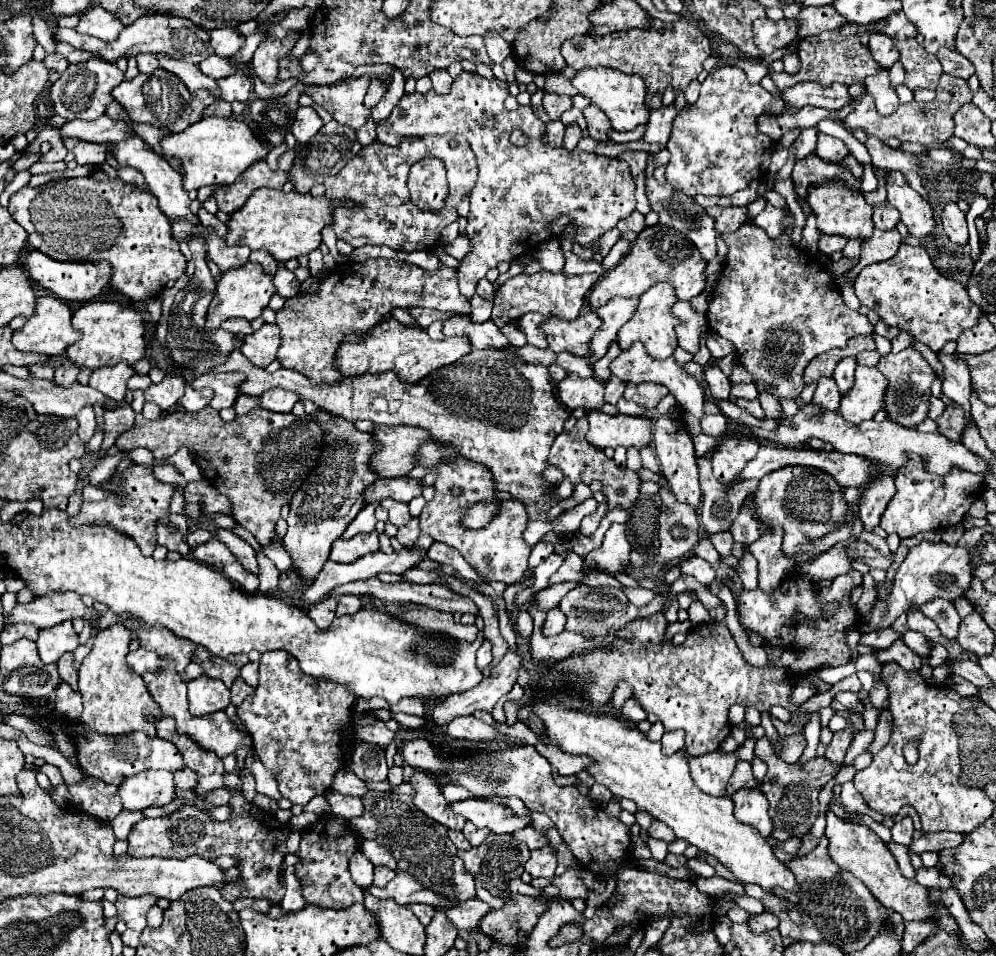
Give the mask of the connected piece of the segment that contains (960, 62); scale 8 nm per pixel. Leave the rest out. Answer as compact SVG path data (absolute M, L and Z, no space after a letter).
M941 49L937 53L937 59L941 61L943 71L951 73L951 75L967 80L975 74L975 68L971 62L963 57L963 55L960 55L960 53L957 53L957 51Z

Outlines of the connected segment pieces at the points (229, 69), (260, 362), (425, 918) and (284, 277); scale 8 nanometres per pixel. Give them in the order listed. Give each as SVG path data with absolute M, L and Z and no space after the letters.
M211 55L207 57L203 63L197 65L207 77L213 77L213 79L223 79L223 77L229 77L235 73L237 67L231 65L231 61L227 57L219 57L219 55Z
M263 325L259 331L243 339L241 353L257 367L267 367L271 361L277 359L281 337L277 325Z
M421 903L409 905L409 909L411 909L411 911L417 915L417 919L419 919L423 925L427 925L427 923L431 921L433 913L435 913L435 907L431 907L431 905L421 905Z
M279 263L278 268L273 278L277 293L284 298L290 298L297 295L300 291L300 284L297 283L294 273L287 270L283 263Z

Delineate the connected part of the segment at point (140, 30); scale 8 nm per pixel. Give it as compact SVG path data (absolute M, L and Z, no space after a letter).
M147 13L147 15L143 15L133 25L125 27L121 31L121 35L111 43L103 43L101 39L81 35L75 29L59 29L57 35L59 35L59 41L65 41L65 43L73 45L75 49L95 53L95 55L103 57L105 61L117 61L123 55L137 57L141 53L153 53L153 55L163 53L163 55L175 57L175 55L179 55L179 51L203 51L203 49L193 49L193 47L211 47L209 45L209 33L203 31L203 27L195 27L195 23L191 23L189 19L175 17L175 15L165 15L165 13Z

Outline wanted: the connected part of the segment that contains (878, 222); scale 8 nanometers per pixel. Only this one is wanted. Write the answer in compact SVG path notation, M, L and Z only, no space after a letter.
M889 203L883 205L875 205L873 207L873 223L877 229L893 229L899 223L899 211L895 211L895 207L891 207Z

